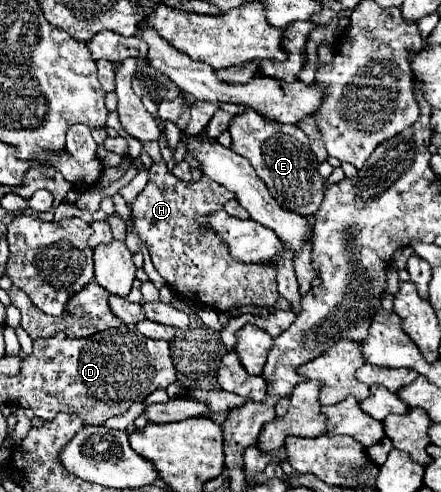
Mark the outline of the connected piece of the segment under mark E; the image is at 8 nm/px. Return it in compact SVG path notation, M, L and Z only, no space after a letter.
M246 111L232 119L230 135L230 149L252 163L258 177L266 183L272 197L282 207L304 217L318 211L326 193L326 179L318 173L320 163L310 149L306 133L302 133L296 125L282 125L278 121L270 121L258 115L256 111Z

